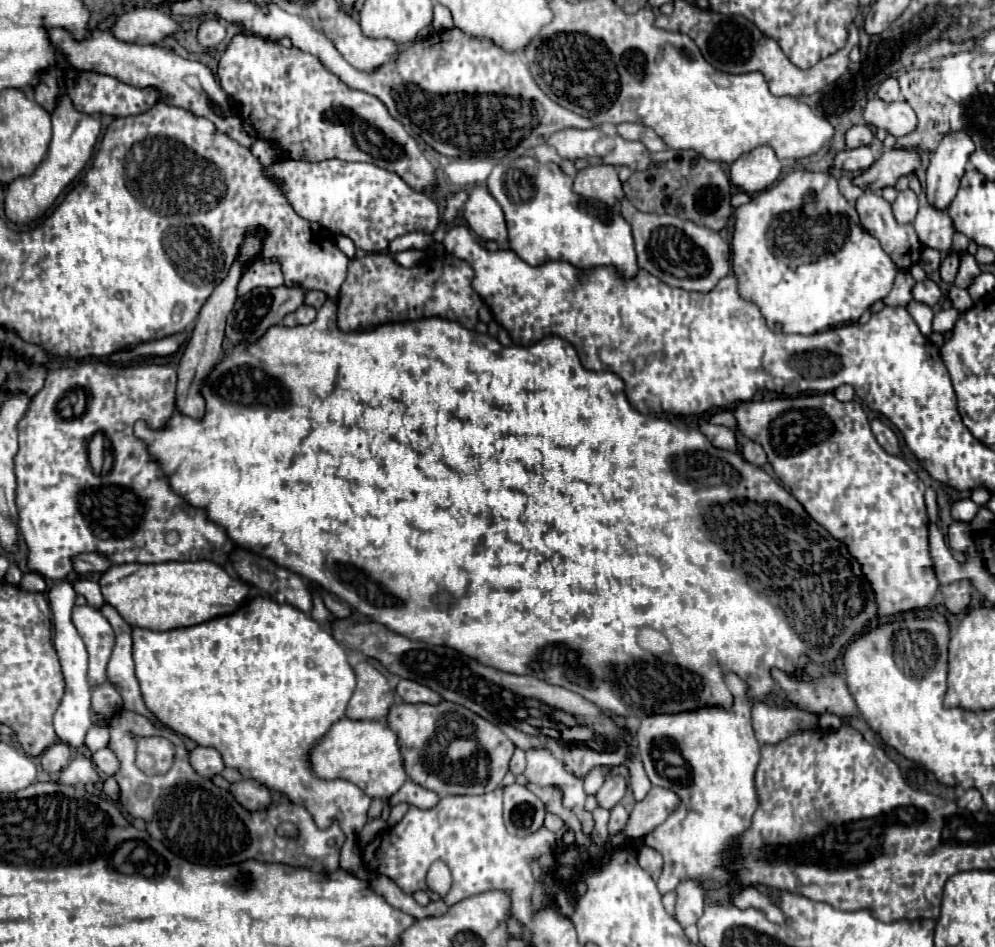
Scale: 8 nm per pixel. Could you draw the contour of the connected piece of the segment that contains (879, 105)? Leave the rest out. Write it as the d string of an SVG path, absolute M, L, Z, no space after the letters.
M874 97L866 103L864 119L866 119L866 123L870 123L874 127L884 129L888 135L894 135L896 139L912 133L912 129L916 129L916 125L918 125L916 113L906 101L886 103L878 97Z

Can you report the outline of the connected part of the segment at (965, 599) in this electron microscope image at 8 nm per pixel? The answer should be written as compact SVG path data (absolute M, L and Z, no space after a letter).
M954 581L950 585L942 585L940 587L942 591L942 599L944 599L944 605L950 613L962 613L968 609L970 605L970 597L972 597L972 585L970 581Z

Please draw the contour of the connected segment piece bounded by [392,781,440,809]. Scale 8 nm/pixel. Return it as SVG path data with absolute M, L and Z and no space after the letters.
M406 781L400 787L400 791L392 797L392 805L398 803L398 801L406 801L406 803L410 803L414 807L420 807L420 809L432 809L432 807L438 805L440 797L436 793L428 791L428 789L422 789L420 785L416 785L412 781Z

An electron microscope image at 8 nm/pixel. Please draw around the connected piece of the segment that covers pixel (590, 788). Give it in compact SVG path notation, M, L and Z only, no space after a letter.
M596 767L594 771L590 771L590 773L586 775L586 779L584 779L584 789L586 789L586 793L588 793L588 795L594 795L594 793L602 787L606 775L610 775L610 769L606 769L606 767Z

